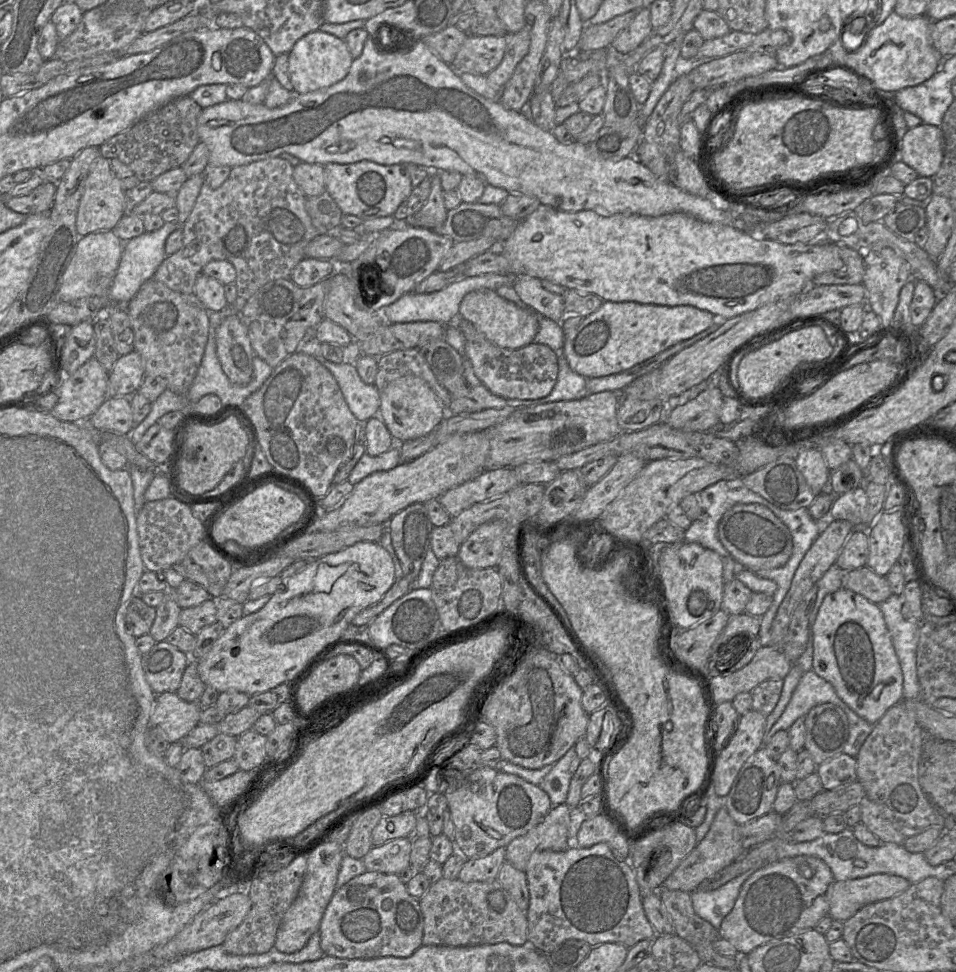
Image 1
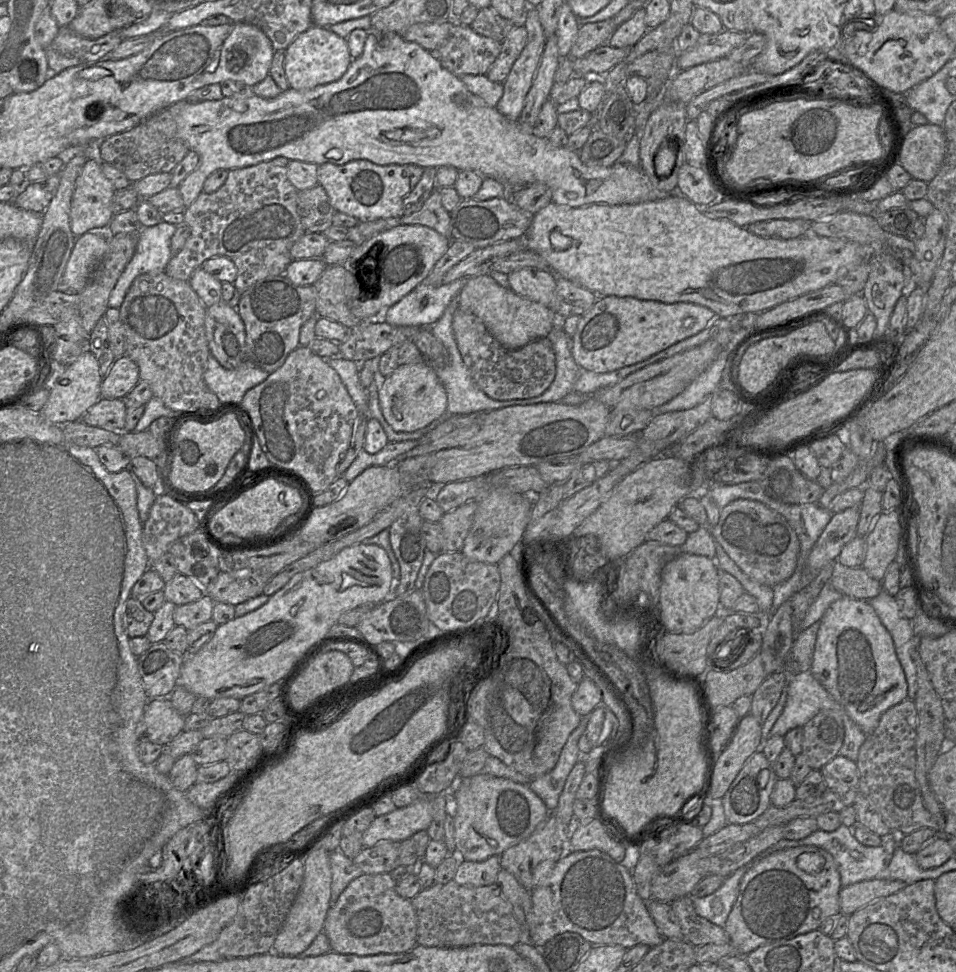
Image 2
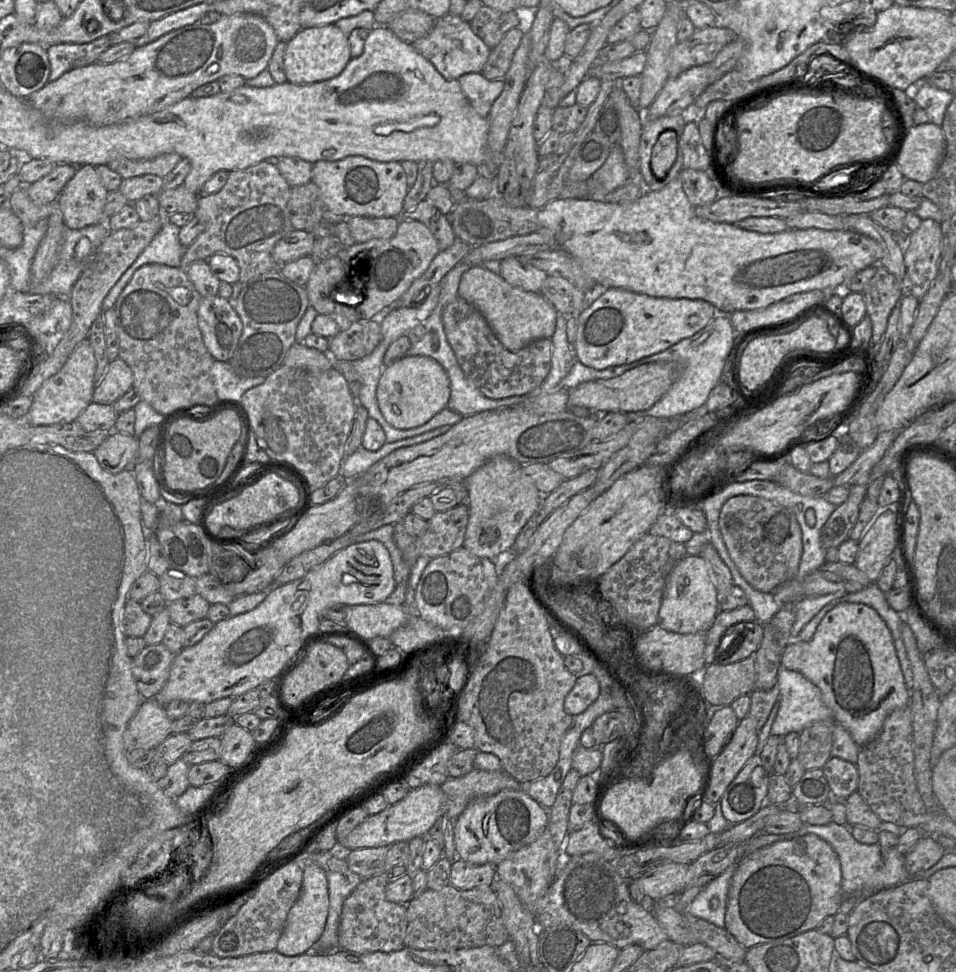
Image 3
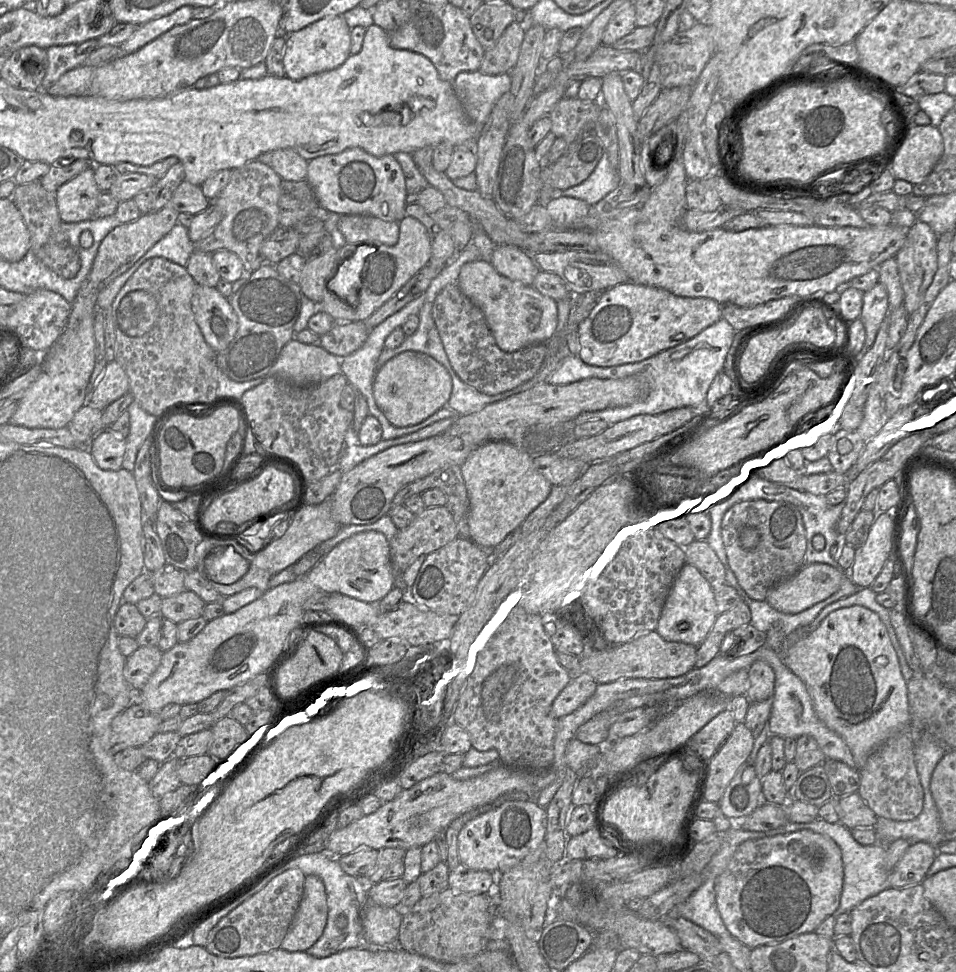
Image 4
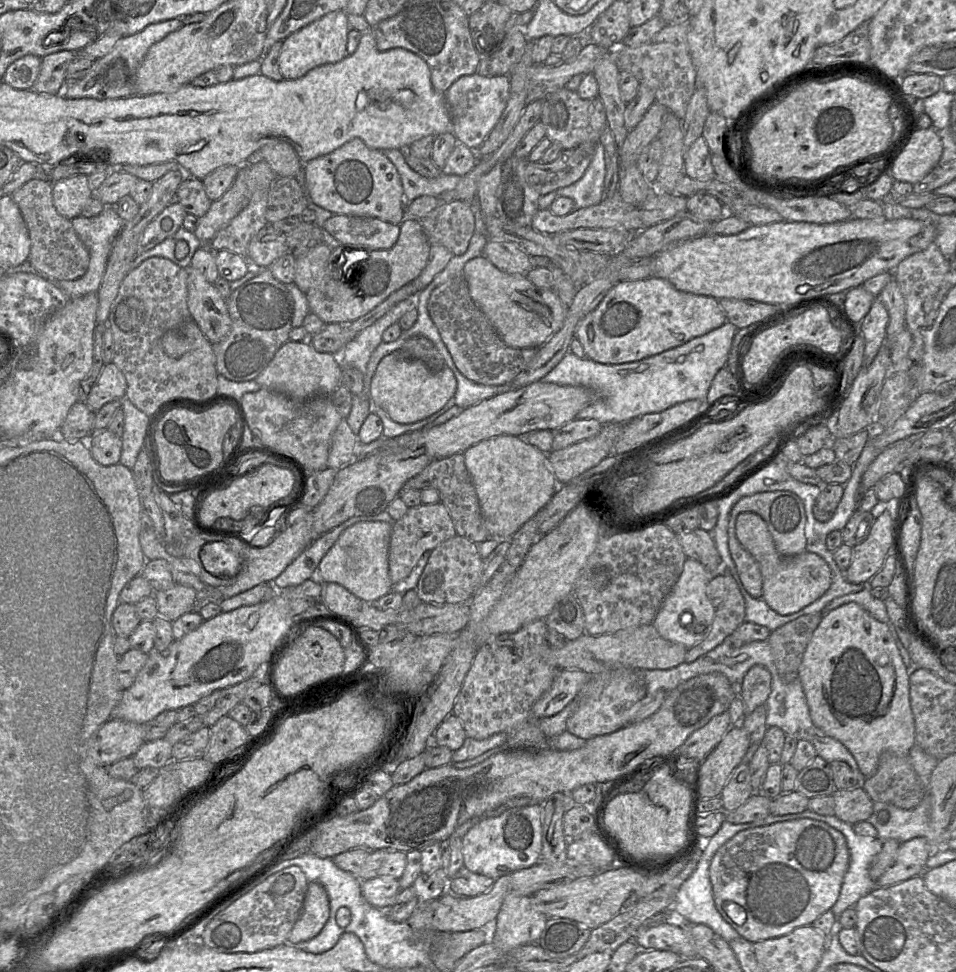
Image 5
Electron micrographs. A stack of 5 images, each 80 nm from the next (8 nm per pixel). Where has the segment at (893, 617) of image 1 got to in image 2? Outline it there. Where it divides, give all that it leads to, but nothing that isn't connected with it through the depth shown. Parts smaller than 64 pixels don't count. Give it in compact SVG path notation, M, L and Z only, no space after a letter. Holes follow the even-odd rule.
M882 590L872 599L862 599L870 603L883 625L890 632L895 651L905 673L907 681L907 699L914 700L917 692L917 670L913 660L913 647L917 646L917 637L912 619L903 616L895 596Z

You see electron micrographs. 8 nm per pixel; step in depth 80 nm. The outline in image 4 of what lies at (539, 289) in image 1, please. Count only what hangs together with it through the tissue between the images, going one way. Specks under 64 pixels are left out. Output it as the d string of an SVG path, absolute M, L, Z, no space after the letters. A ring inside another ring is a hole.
M507 244L496 245L490 263L502 276L529 286L540 271L531 254Z

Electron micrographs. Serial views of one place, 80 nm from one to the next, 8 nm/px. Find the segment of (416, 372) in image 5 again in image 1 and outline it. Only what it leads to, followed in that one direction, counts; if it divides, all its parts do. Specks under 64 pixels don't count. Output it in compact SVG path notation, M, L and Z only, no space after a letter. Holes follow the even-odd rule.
M404 376L390 382L380 391L380 414L394 439L413 440L430 433L445 417L445 409L432 389L421 379Z

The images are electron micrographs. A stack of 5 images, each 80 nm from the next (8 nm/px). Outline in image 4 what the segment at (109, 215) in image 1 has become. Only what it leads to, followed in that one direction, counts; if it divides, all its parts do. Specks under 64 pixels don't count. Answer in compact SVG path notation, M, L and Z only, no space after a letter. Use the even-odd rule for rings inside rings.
M89 167L62 184L55 194L59 216L64 223L94 218L101 194L94 178L94 168Z

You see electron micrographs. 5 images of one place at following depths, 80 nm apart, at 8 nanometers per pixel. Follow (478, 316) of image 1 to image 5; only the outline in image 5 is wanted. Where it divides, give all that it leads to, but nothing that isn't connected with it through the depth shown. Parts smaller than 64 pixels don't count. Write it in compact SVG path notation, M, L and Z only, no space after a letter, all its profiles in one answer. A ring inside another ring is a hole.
M484 256L466 262L462 275L473 302L507 346L539 348L562 328L568 307L552 289L538 288L526 276L502 272Z

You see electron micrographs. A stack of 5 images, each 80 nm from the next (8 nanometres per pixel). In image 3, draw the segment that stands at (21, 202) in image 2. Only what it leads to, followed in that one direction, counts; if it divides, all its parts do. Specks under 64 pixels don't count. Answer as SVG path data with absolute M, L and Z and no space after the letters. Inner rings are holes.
M59 164L49 174L29 185L23 185L27 189L30 199L38 205L44 205L56 200L67 184L76 173L77 166L72 164Z

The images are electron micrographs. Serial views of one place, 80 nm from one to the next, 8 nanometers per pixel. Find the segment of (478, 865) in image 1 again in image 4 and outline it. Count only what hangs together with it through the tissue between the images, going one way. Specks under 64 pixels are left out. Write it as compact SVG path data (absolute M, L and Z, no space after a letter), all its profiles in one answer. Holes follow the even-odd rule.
M463 864L449 871L448 887L467 894L491 893L495 888L496 874L472 870Z

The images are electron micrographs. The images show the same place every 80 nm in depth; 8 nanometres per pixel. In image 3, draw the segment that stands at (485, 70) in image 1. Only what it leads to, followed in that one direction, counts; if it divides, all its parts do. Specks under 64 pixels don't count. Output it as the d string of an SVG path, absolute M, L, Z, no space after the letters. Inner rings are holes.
M451 13L436 19L430 33L413 42L412 46L430 61L446 80L458 80L467 73L481 73L492 50L474 34L468 22Z

